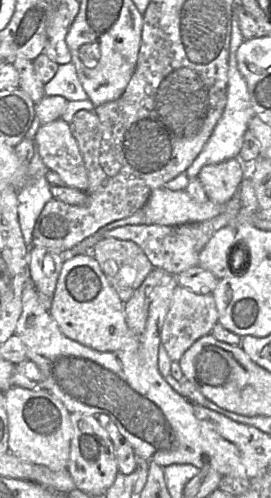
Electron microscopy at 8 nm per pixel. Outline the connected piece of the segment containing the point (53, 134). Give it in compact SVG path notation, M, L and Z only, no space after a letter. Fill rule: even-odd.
M59 118L45 125L41 125L34 136L34 144L43 164L49 170L57 173L65 185L83 192L87 191L89 185L87 171L69 124L62 118Z

